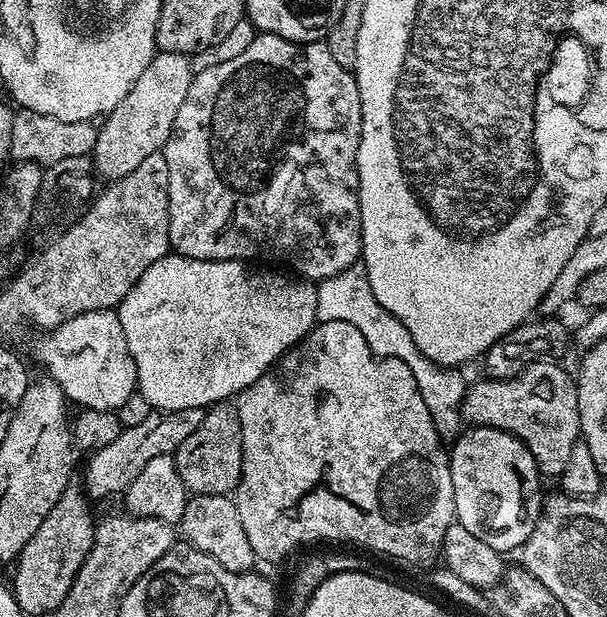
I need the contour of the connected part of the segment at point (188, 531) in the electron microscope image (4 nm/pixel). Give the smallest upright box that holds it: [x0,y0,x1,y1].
[180,494,256,575]

